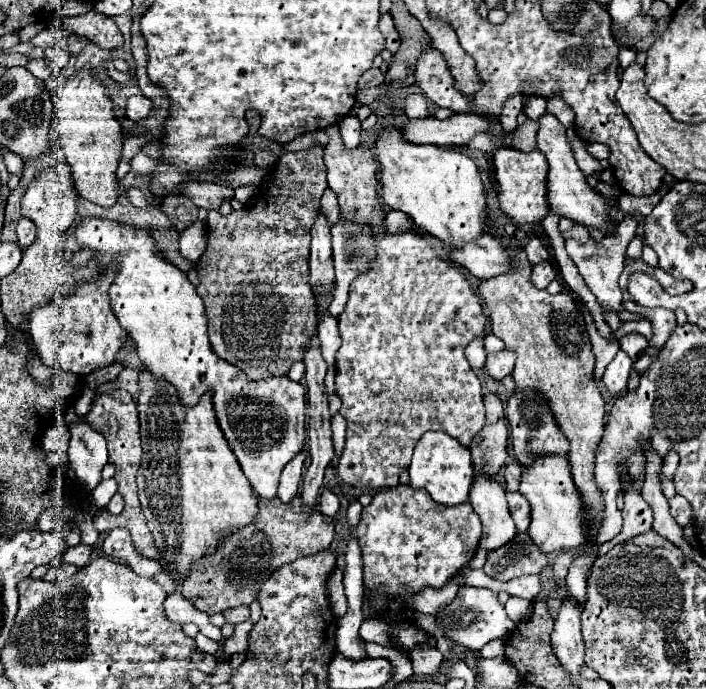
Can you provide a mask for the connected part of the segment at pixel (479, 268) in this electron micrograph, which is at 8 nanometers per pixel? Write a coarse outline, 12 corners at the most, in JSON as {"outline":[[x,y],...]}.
{"outline":[[490,234],[462,248],[442,242],[448,260],[480,280],[510,270],[510,254]]}

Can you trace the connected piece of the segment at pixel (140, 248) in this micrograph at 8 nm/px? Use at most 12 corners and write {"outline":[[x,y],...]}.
{"outline":[[72,228],[142,364],[182,404],[212,390],[262,498],[306,440],[306,388],[248,380],[208,342],[202,298],[150,230]]}

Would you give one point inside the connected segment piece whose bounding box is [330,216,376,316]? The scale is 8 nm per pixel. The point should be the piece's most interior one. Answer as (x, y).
(353, 249)

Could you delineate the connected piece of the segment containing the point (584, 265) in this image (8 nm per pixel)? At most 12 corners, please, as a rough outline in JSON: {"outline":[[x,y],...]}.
{"outline":[[638,220],[600,244],[566,240],[568,256],[604,310],[622,310],[618,278]]}

